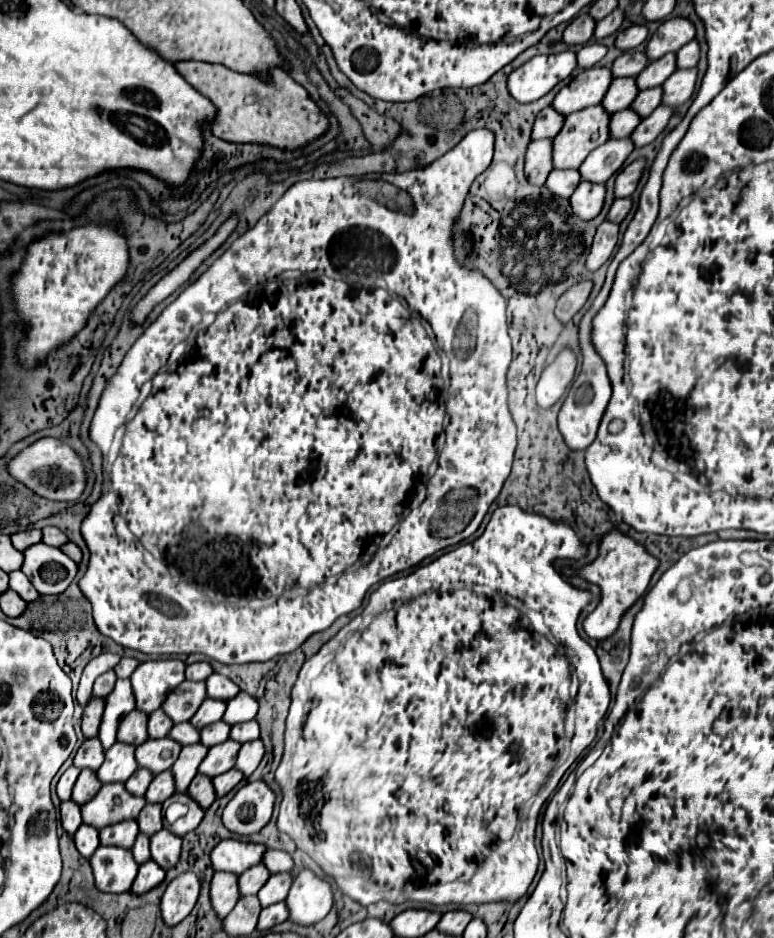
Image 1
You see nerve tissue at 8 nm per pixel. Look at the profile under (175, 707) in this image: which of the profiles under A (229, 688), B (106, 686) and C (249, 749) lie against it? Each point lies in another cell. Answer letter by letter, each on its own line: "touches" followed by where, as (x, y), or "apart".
A: touches (206, 689)
B: apart
C: apart

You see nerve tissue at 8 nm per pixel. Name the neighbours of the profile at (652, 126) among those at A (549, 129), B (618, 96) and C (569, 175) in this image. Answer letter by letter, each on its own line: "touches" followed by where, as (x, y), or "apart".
A: apart
B: apart
C: apart

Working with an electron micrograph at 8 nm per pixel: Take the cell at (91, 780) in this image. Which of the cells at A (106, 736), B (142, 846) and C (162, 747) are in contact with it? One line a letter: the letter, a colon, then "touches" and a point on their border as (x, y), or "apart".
A: apart
B: apart
C: apart

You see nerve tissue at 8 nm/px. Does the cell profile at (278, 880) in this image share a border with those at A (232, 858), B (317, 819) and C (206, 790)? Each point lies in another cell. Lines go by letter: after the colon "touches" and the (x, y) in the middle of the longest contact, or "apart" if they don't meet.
A: apart
B: apart
C: apart

